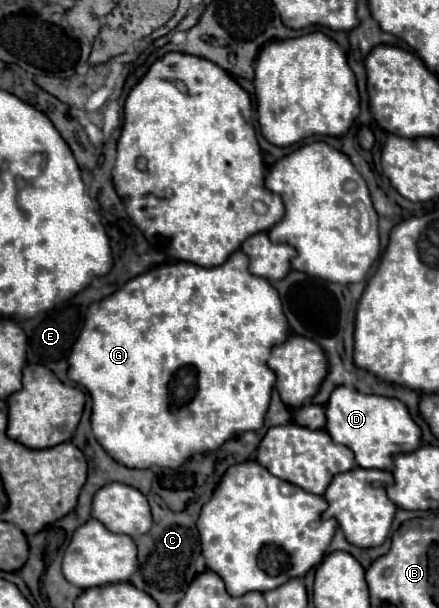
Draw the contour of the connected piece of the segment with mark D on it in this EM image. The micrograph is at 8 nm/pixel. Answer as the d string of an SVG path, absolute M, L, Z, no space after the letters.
M339 386L333 390L325 404L327 426L325 430L333 442L353 450L355 462L361 468L393 470L393 456L413 452L421 444L421 428L411 420L405 404L395 398L383 398L373 394L361 394L355 388Z

